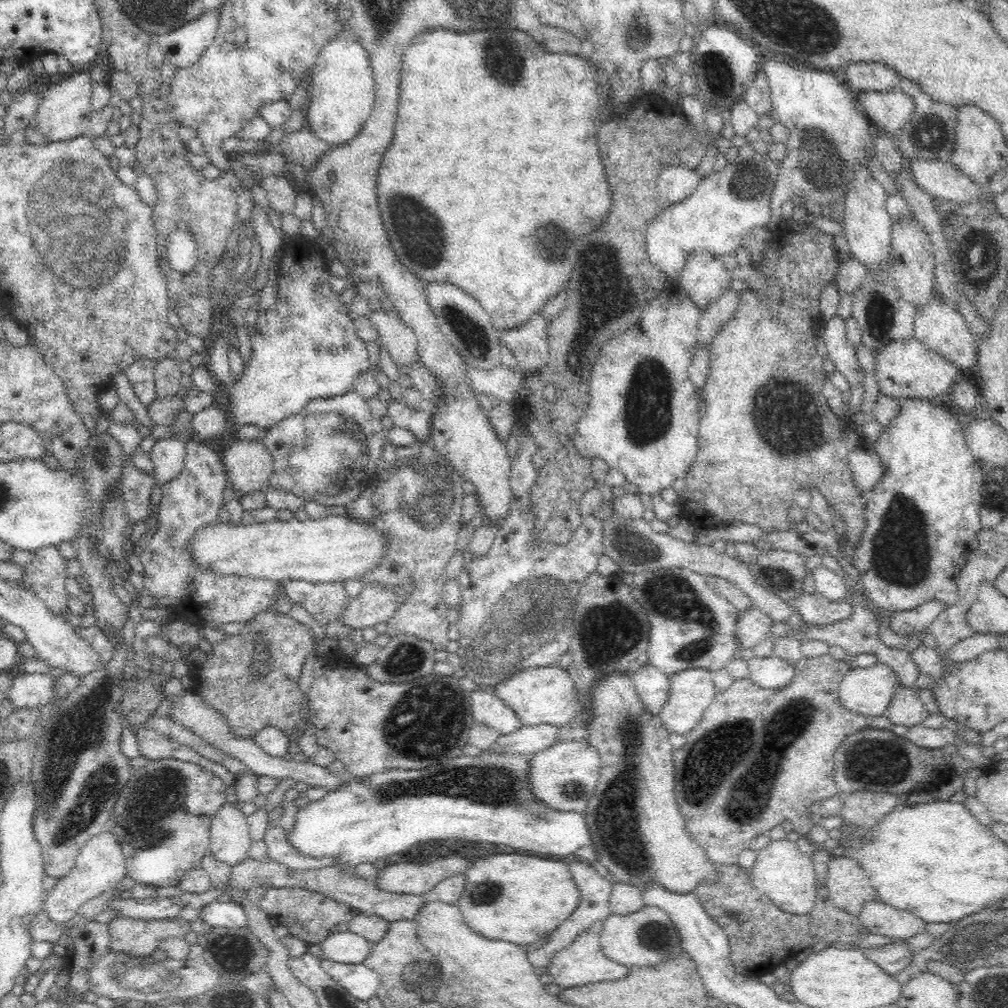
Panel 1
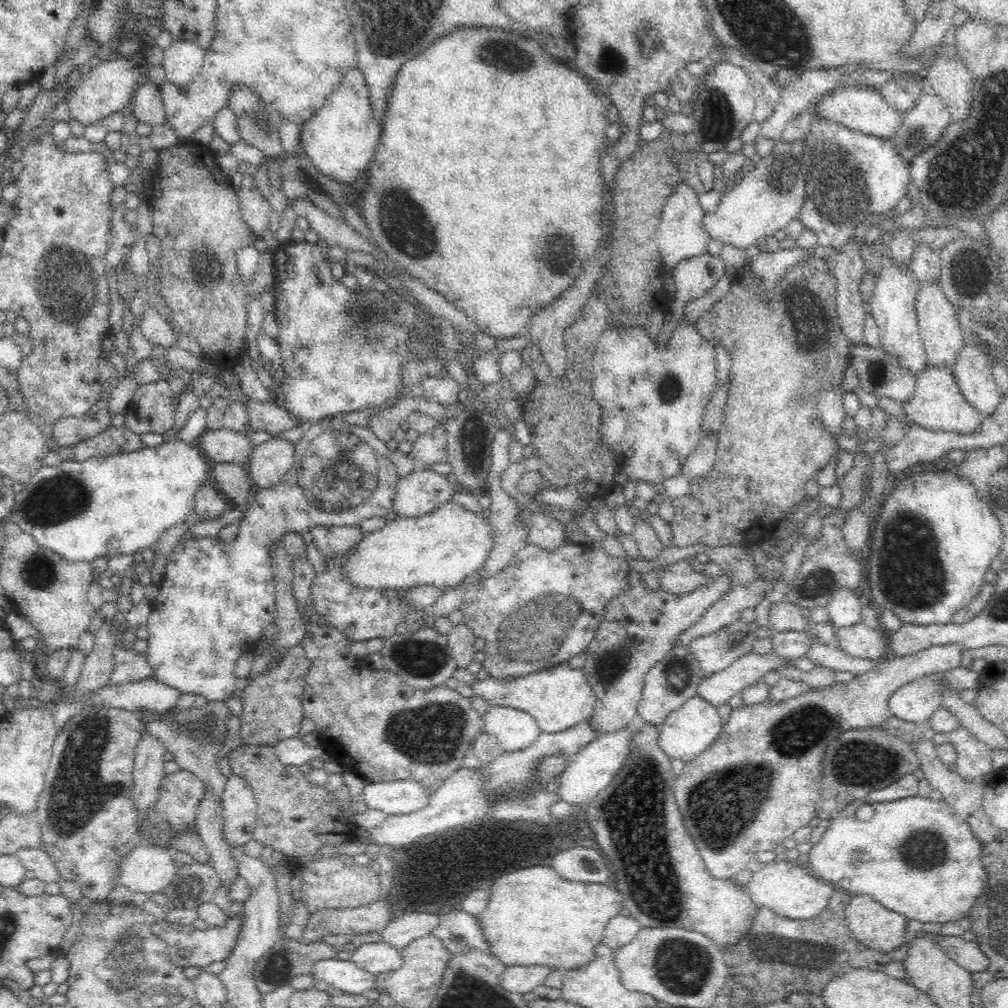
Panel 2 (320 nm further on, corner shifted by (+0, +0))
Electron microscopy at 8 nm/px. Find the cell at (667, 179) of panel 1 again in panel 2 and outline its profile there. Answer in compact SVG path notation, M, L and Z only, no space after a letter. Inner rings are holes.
M679 184L669 196L661 212L661 220L655 234L655 245L664 268L671 273L683 260L708 253L708 244L713 240L702 223L698 197L699 194L696 194L689 184Z

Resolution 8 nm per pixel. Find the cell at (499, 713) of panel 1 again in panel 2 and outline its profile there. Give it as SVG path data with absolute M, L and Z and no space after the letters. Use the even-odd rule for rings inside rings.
M491 707L483 718L483 729L498 739L503 752L525 751L542 734L529 712L506 707Z

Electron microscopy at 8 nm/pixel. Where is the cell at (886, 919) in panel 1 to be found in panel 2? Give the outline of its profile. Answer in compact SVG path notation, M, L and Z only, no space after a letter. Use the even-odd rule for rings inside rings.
M938 935L937 938L946 954L971 973L986 972L989 969L990 961L977 942L955 936Z

